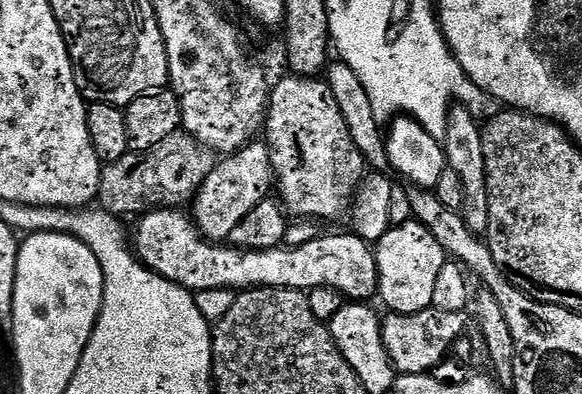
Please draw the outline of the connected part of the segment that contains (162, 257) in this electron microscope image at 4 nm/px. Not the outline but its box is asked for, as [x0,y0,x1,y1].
[132,208,378,303]

